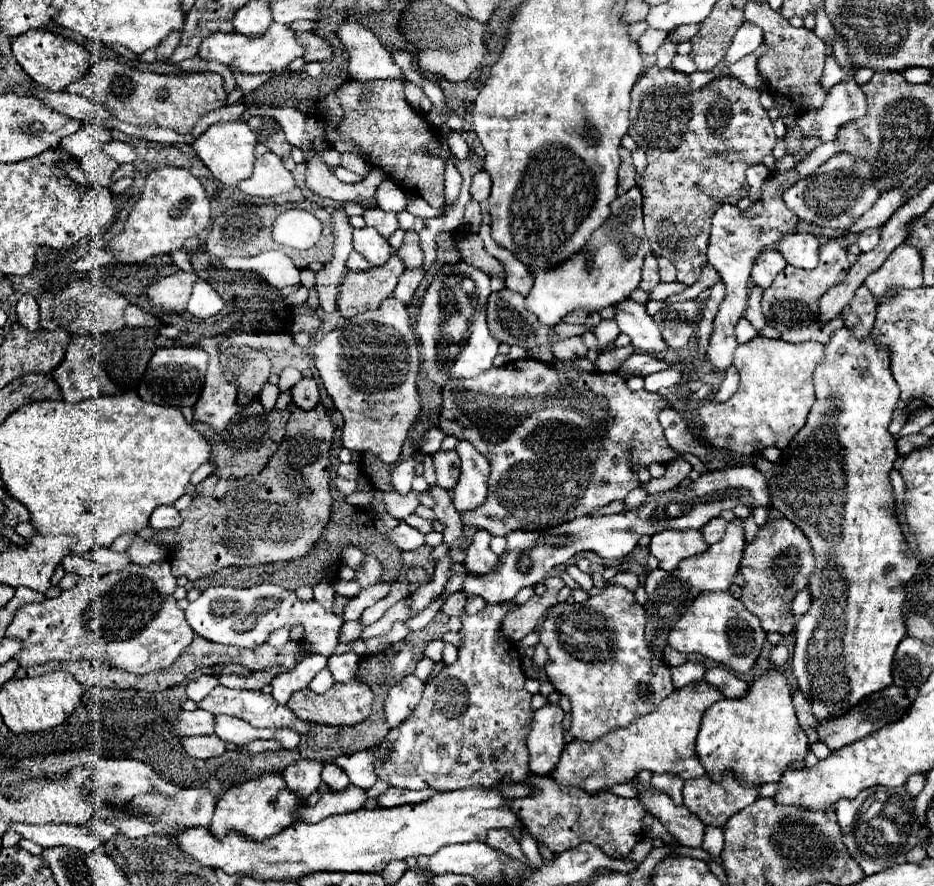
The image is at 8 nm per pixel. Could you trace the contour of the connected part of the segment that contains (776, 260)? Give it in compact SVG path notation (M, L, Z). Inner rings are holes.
M762 251L756 261L754 261L754 267L752 267L752 273L750 273L750 279L754 285L766 289L772 285L774 277L786 267L788 263L784 261L784 257L778 253L778 251Z

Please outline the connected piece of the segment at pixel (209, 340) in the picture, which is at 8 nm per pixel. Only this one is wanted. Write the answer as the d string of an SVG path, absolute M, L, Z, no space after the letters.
M200 337L198 347L202 347L210 355L210 365L206 371L204 389L194 407L194 419L212 425L216 431L222 431L238 413L236 387L230 385L220 371L218 337Z

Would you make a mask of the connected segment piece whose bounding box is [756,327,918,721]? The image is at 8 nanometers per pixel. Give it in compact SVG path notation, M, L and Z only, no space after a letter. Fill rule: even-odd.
M850 329L832 333L826 345L824 363L814 371L816 403L802 431L792 439L778 463L756 461L768 481L772 507L784 513L788 521L806 533L816 569L812 571L808 591L812 607L802 615L794 629L796 647L792 655L794 677L812 705L818 721L844 715L862 697L892 685L892 659L898 643L906 635L902 605L906 601L906 583L918 569L918 561L908 553L904 535L894 517L894 491L890 471L898 457L896 441L888 433L894 405L900 389L890 373L886 349L878 349L872 337L858 341Z

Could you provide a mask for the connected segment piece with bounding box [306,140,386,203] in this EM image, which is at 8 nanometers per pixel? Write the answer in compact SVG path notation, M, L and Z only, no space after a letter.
M323 140L316 141L316 153L312 161L308 161L306 165L306 187L316 195L334 199L338 203L368 203L374 197L378 185L386 179L382 169L374 167L364 181L346 185L336 179L336 175L322 160L320 153L326 148L327 145Z

